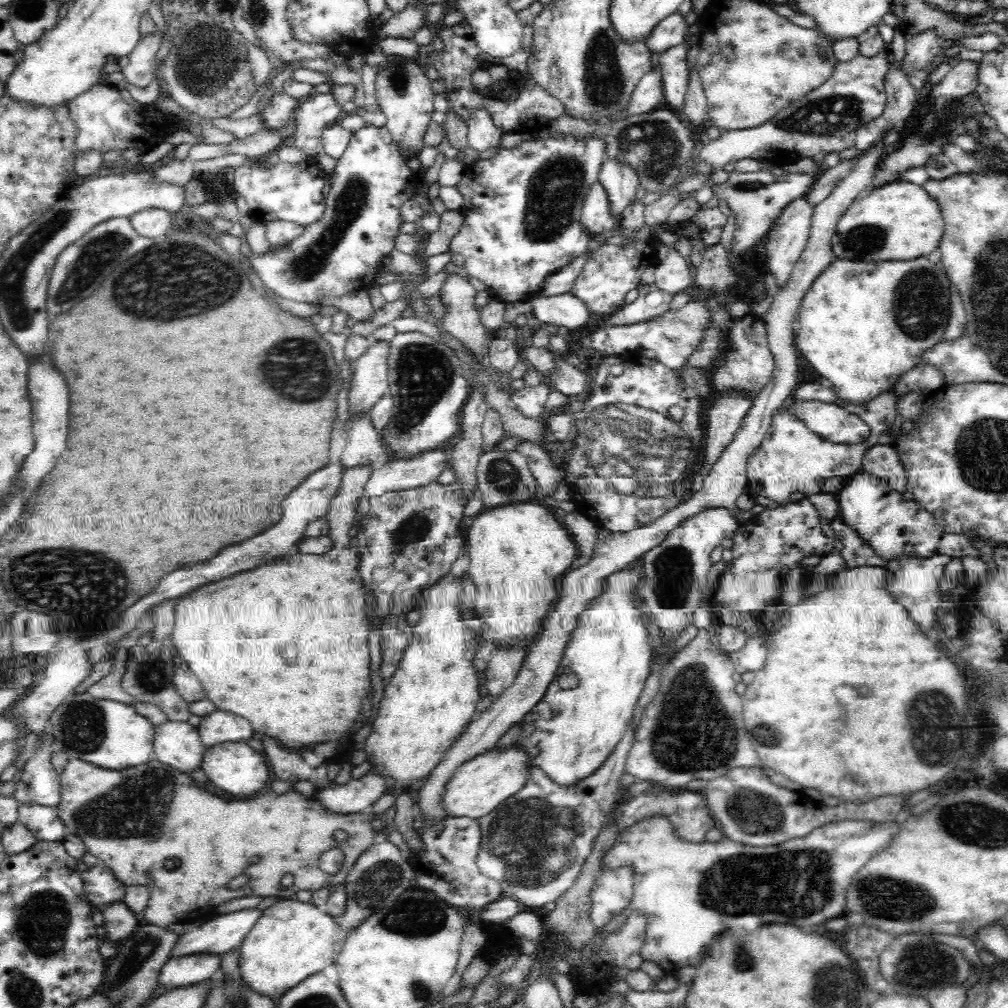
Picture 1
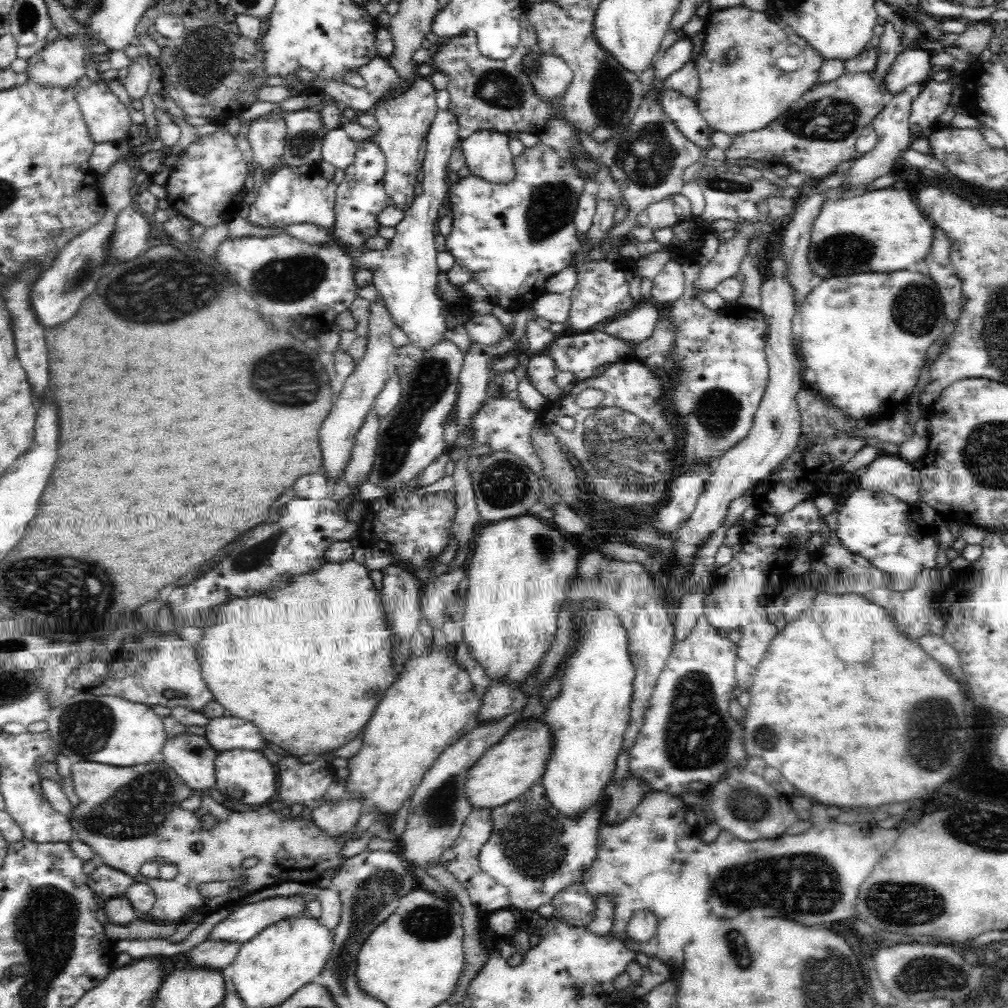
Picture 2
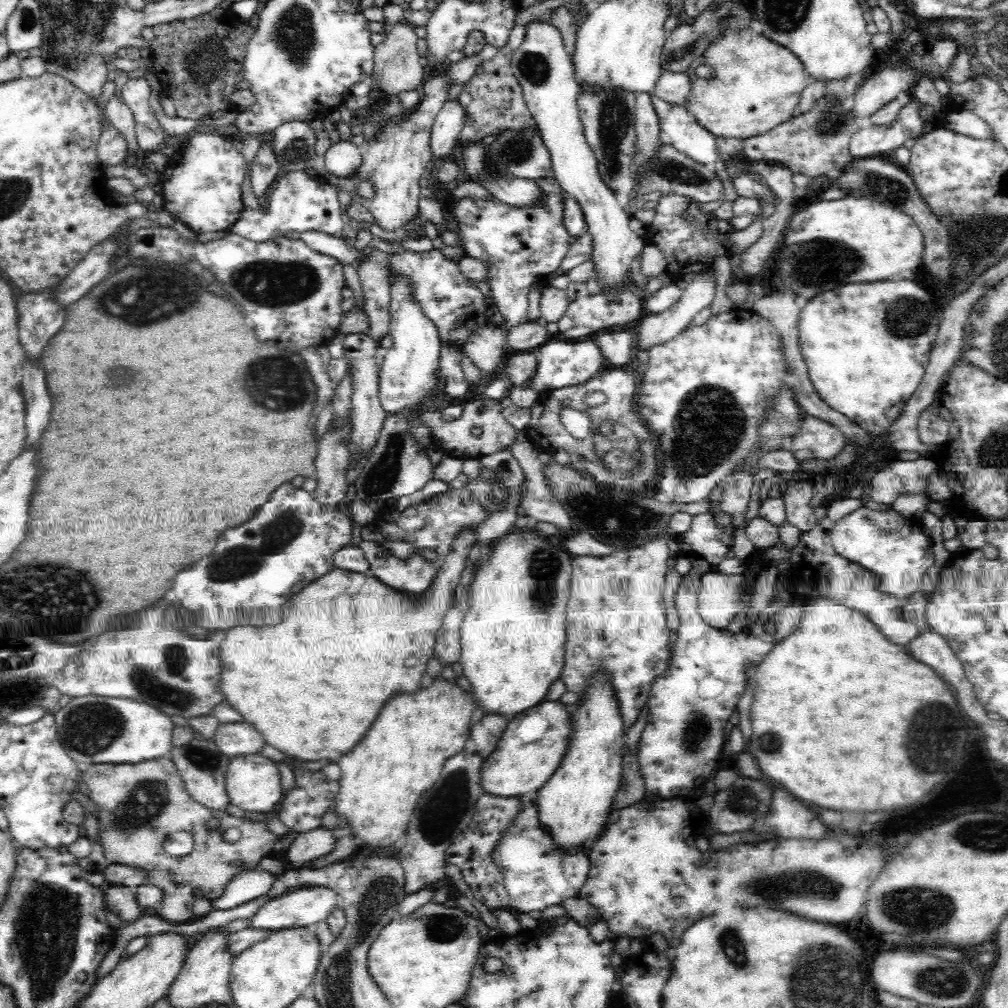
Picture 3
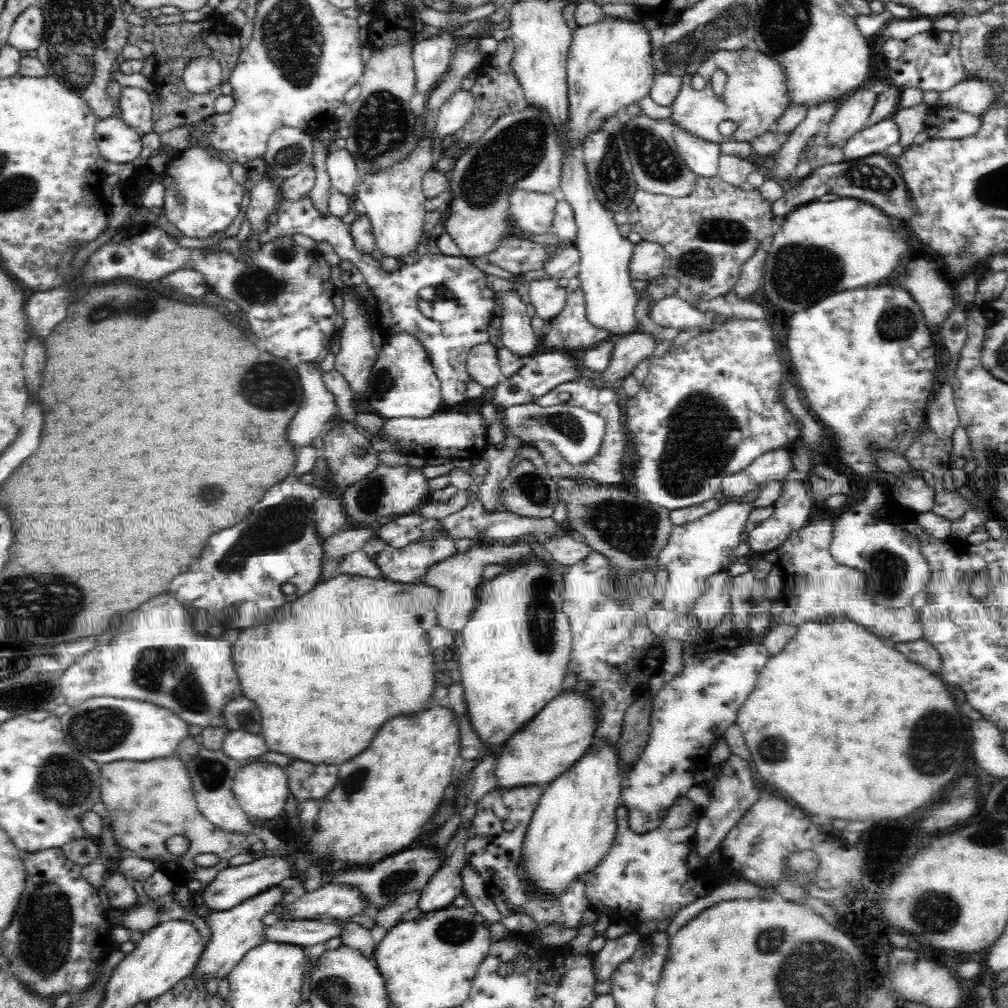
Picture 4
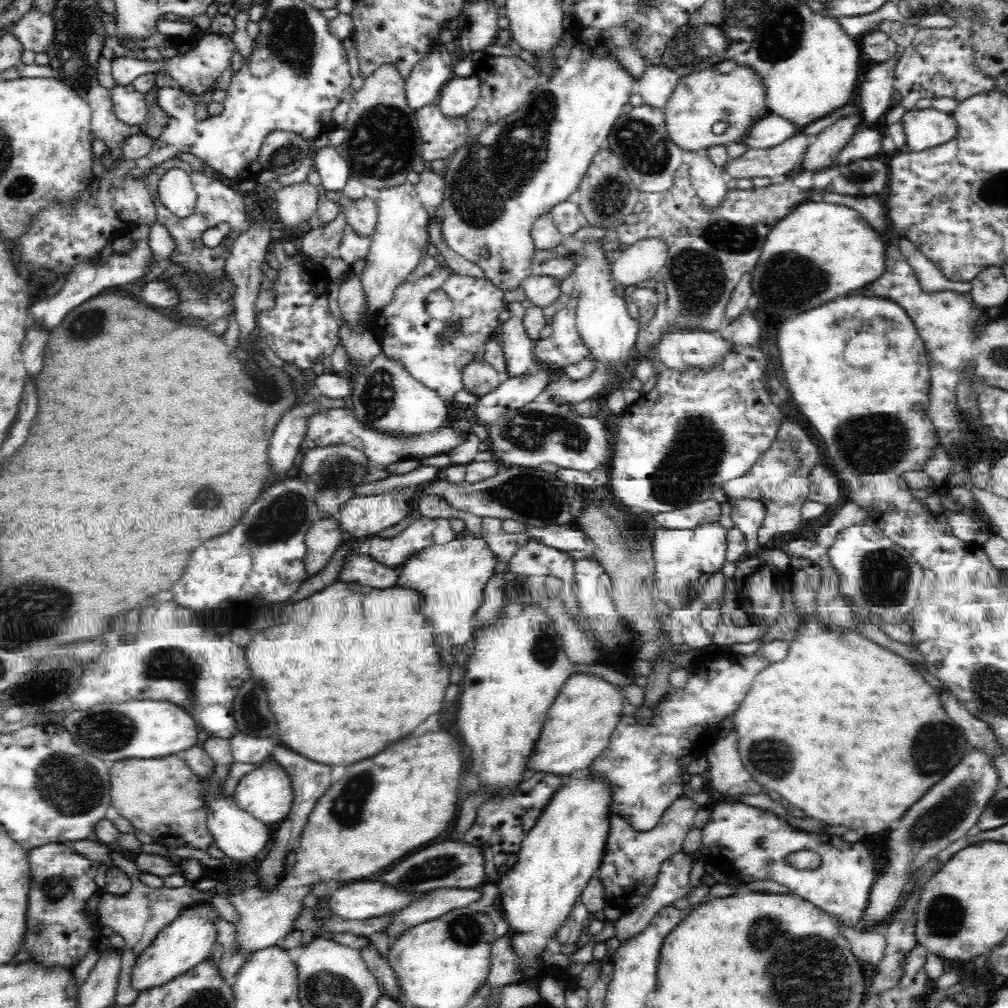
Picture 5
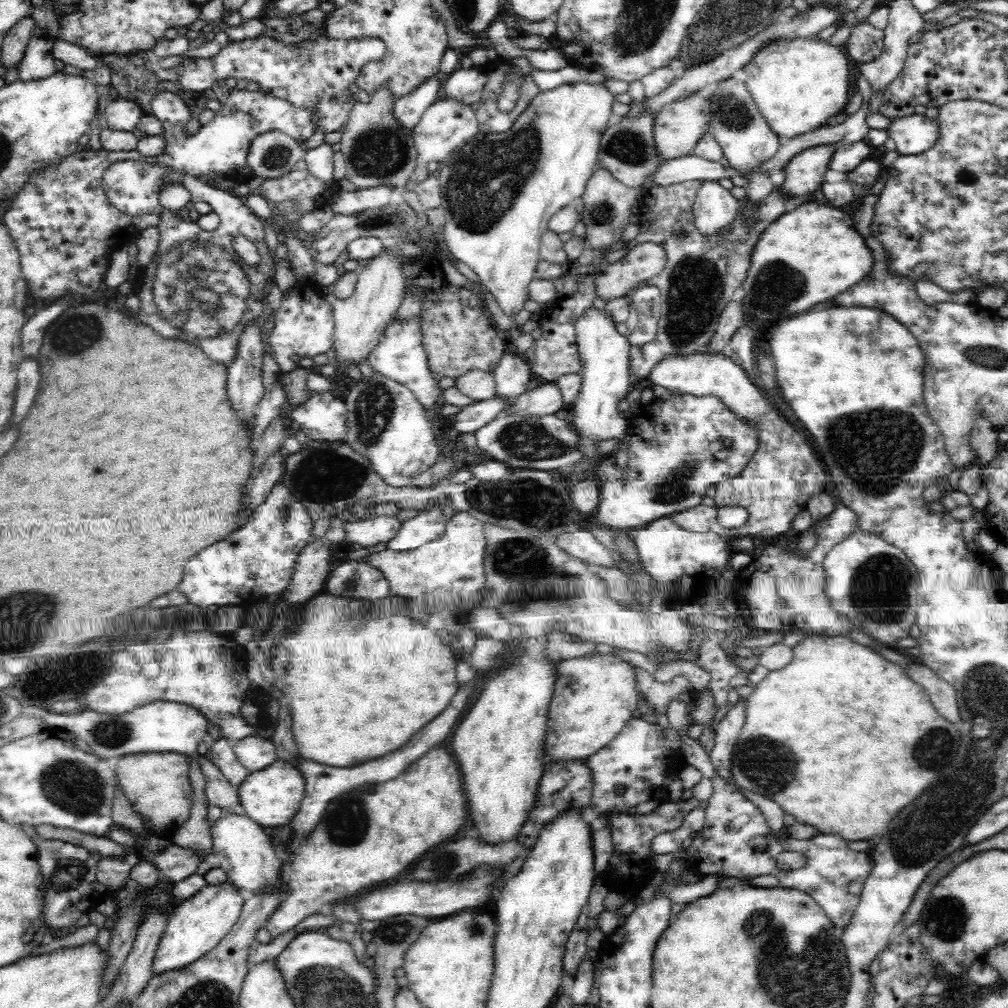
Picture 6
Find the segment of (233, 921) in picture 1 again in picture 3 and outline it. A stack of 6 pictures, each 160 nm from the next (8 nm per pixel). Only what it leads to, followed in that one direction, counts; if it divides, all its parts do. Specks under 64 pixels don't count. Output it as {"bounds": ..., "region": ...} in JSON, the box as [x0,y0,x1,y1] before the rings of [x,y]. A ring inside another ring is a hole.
{"bounds":[249,887,341,930],"region":[[[308,887],[298,889],[295,892],[287,893],[270,902],[266,902],[264,906],[260,906],[249,919],[251,924],[249,927],[258,930],[282,930],[298,927],[313,928],[314,925],[322,920],[326,920],[334,908],[338,908],[341,904],[340,896],[334,890],[325,887]]]}

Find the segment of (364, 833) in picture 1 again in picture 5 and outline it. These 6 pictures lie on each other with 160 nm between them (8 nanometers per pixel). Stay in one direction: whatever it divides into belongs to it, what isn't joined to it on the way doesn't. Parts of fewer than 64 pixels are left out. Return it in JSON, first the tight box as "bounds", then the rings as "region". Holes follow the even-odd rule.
{"bounds":[109,754,213,850],"region":[[[179,754],[164,758],[144,758],[118,761],[109,768],[110,800],[119,813],[134,826],[146,832],[155,839],[155,843],[162,846],[190,846],[198,850],[205,850],[213,838],[207,827],[205,809],[205,794],[202,792],[201,778],[193,773],[188,763]]]}

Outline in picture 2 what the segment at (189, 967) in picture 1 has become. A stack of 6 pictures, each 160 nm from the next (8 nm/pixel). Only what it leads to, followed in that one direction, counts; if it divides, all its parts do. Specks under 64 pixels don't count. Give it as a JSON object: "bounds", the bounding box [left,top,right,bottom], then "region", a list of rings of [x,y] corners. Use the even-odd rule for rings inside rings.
{"bounds":[185,938,240,971],"region":[[[207,938],[185,953],[185,966],[212,967],[222,971],[236,958],[240,946],[240,943],[224,940],[210,941]]]}

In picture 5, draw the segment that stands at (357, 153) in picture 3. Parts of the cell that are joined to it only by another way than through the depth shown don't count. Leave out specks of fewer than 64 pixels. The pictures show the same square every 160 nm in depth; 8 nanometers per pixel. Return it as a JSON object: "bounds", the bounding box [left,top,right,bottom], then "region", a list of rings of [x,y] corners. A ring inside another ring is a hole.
{"bounds":[314,145,349,192],"region":[[[327,145],[316,151],[314,156],[314,168],[320,177],[320,186],[325,191],[340,192],[343,190],[346,180],[349,179],[349,169],[346,161],[338,155],[333,146]]]}

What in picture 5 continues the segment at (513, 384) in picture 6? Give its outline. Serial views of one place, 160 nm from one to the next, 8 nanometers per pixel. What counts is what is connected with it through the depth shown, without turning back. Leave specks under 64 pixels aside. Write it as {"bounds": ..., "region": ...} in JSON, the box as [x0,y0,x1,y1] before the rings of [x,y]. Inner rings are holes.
{"bounds":[499,302,538,376],"region":[[[519,302],[506,304],[510,318],[499,327],[499,339],[503,348],[507,376],[534,374],[538,363],[533,353],[534,340],[526,336],[523,325],[525,308]]]}

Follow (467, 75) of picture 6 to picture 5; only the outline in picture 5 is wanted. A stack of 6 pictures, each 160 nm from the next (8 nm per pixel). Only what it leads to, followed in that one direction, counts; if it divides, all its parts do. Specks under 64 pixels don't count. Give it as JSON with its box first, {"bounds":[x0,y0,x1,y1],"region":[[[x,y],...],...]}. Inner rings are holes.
{"bounds":[437,74,480,117],"region":[[[475,74],[469,77],[453,75],[439,93],[437,105],[446,117],[464,117],[479,101],[480,79]]]}

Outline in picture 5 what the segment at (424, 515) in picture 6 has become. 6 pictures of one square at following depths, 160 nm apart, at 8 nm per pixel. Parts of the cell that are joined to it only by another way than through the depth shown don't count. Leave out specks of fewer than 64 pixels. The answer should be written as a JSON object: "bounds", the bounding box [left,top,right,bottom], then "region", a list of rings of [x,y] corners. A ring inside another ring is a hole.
{"bounds":[359,517,454,569],"region":[[[420,517],[406,526],[402,532],[390,538],[375,536],[359,543],[359,552],[396,569],[422,547],[444,544],[454,538],[454,531],[447,518]]]}

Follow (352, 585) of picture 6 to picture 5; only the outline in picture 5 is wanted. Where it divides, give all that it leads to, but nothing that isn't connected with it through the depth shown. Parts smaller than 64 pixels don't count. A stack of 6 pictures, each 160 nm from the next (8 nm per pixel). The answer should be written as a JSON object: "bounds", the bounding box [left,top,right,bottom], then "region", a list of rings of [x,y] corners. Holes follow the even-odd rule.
{"bounds":[339,553,398,590],"region":[[[362,553],[352,555],[343,565],[339,574],[340,582],[358,583],[380,590],[396,586],[398,578],[396,569],[374,560],[370,555]]]}

